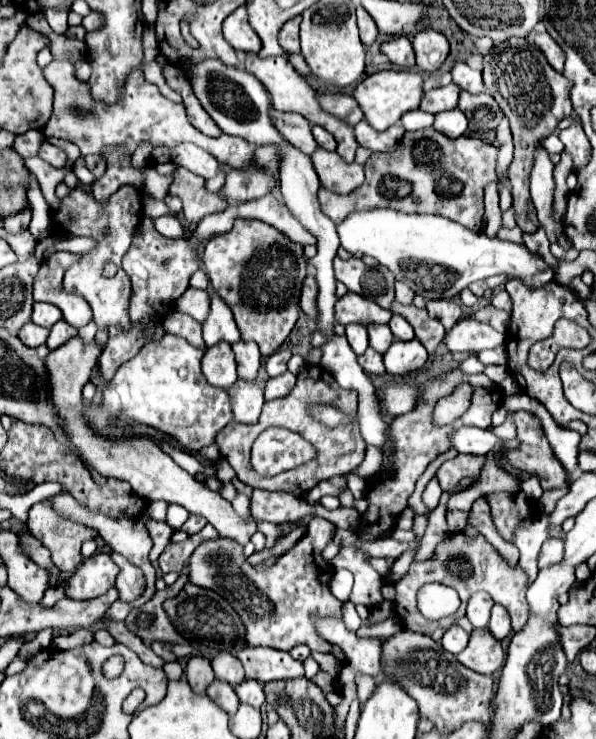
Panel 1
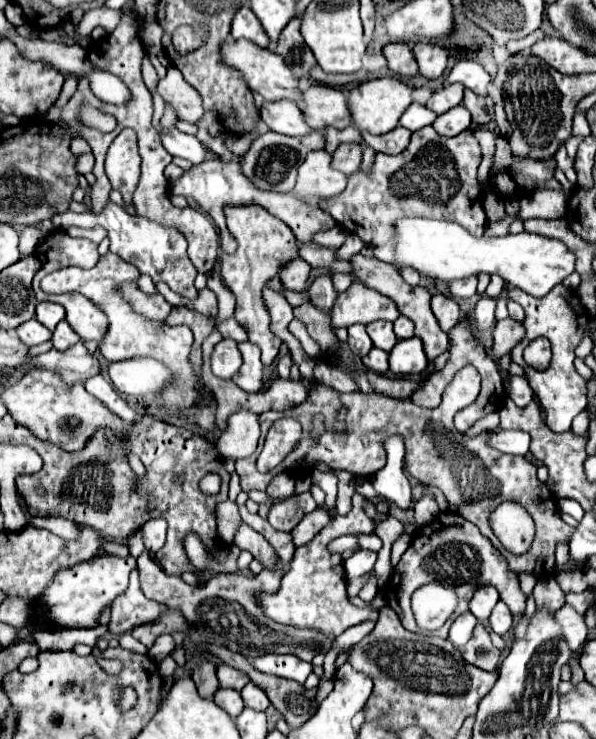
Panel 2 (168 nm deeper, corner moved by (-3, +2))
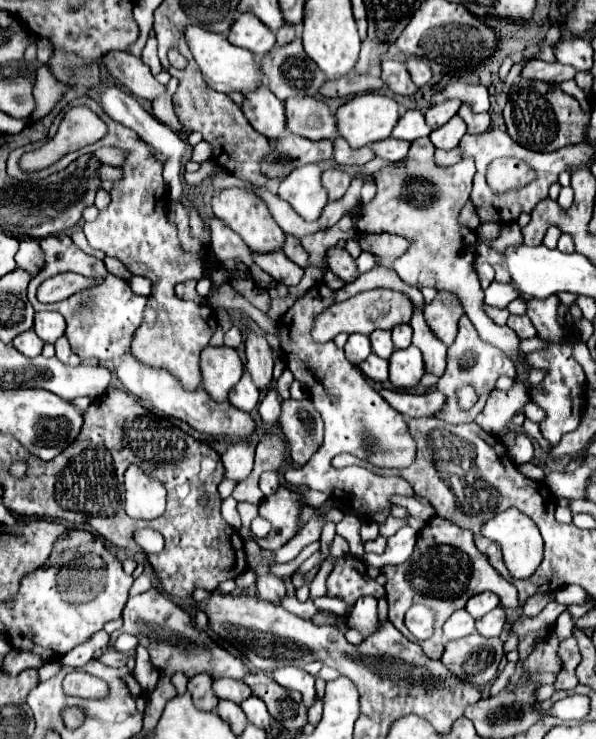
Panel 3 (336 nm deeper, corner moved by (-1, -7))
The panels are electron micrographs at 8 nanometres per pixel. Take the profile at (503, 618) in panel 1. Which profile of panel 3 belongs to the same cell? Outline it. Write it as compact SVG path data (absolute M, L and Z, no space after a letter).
M502 607L492 609L492 613L486 613L476 621L476 629L484 637L500 637L504 625L506 625L506 613Z

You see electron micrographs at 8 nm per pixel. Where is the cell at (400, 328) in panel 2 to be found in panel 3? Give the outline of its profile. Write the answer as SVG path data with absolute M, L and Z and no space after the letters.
M396 325L392 329L392 341L396 349L406 349L410 347L412 341L412 327L410 325Z

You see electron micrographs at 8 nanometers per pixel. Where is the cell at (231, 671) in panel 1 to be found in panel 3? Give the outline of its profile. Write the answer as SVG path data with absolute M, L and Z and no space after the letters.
M216 679L214 693L218 699L228 699L238 705L252 695L250 687L244 681L236 681L236 679Z

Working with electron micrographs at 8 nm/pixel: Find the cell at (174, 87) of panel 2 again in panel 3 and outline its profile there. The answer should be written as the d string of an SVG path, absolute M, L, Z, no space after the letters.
M108 51L108 55L104 55L102 61L104 61L104 67L108 69L108 73L116 81L120 81L126 89L130 89L130 93L134 97L152 101L154 97L164 93L164 85L160 85L152 77L148 65L144 65L132 53L126 53L126 51Z

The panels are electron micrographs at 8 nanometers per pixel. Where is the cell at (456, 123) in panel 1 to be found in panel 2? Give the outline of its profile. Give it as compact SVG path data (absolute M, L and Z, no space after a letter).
M460 104L450 112L440 114L432 124L442 136L458 136L460 132L470 128L470 112Z

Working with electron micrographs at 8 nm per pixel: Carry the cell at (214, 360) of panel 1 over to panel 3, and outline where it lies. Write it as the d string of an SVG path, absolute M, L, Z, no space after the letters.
M206 347L200 355L202 387L208 395L222 403L228 399L230 389L240 381L244 365L236 349L230 347Z

